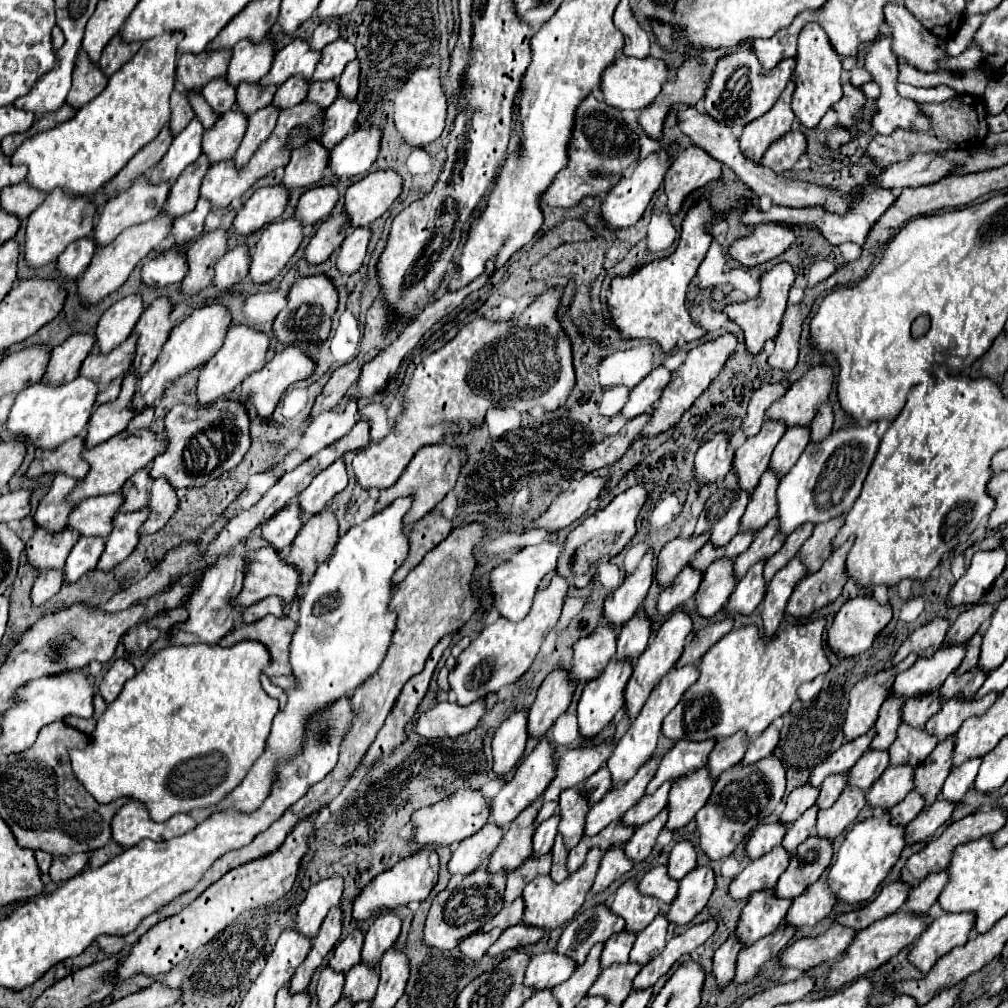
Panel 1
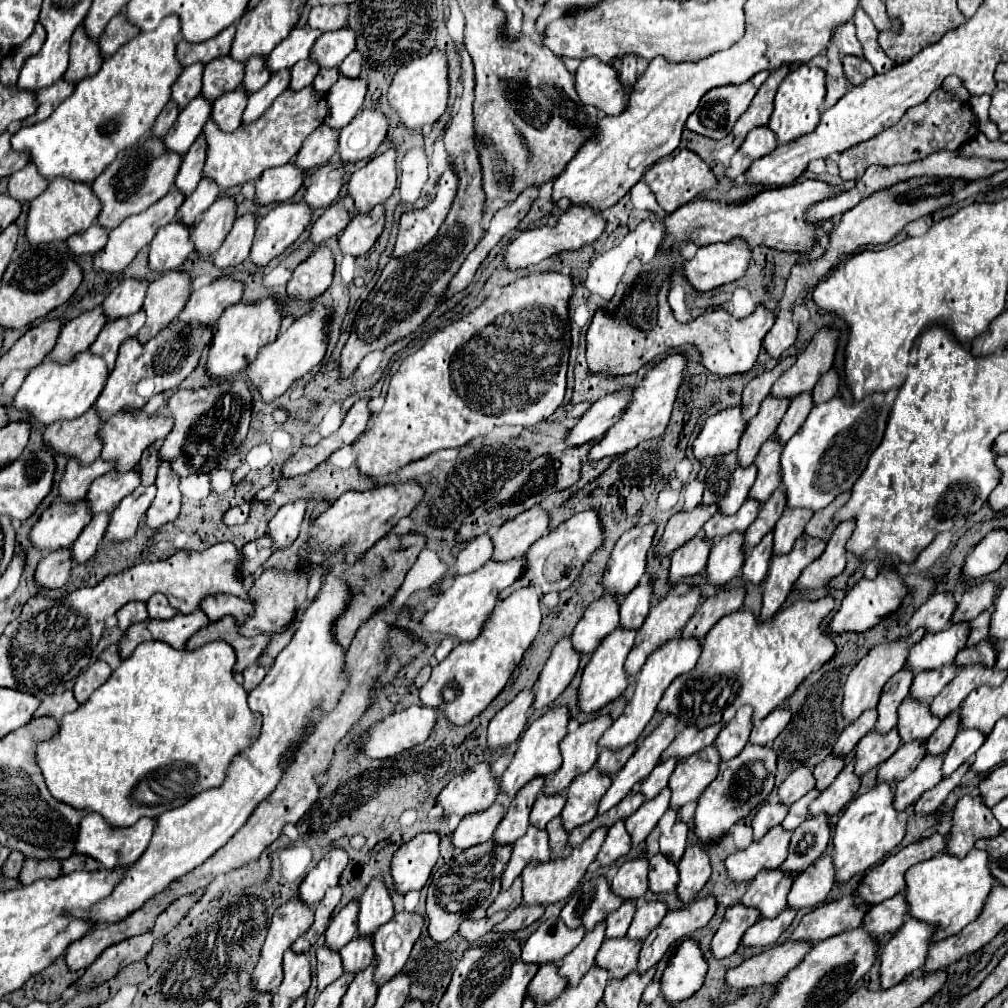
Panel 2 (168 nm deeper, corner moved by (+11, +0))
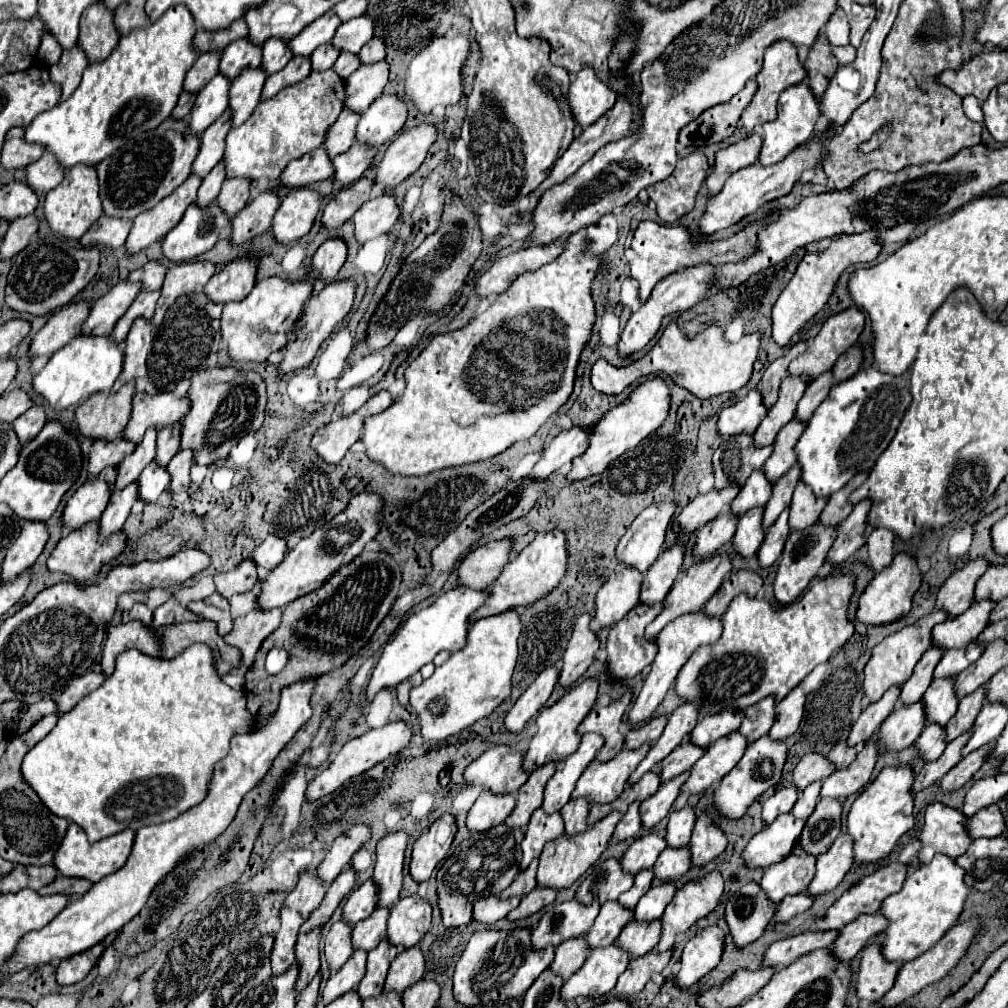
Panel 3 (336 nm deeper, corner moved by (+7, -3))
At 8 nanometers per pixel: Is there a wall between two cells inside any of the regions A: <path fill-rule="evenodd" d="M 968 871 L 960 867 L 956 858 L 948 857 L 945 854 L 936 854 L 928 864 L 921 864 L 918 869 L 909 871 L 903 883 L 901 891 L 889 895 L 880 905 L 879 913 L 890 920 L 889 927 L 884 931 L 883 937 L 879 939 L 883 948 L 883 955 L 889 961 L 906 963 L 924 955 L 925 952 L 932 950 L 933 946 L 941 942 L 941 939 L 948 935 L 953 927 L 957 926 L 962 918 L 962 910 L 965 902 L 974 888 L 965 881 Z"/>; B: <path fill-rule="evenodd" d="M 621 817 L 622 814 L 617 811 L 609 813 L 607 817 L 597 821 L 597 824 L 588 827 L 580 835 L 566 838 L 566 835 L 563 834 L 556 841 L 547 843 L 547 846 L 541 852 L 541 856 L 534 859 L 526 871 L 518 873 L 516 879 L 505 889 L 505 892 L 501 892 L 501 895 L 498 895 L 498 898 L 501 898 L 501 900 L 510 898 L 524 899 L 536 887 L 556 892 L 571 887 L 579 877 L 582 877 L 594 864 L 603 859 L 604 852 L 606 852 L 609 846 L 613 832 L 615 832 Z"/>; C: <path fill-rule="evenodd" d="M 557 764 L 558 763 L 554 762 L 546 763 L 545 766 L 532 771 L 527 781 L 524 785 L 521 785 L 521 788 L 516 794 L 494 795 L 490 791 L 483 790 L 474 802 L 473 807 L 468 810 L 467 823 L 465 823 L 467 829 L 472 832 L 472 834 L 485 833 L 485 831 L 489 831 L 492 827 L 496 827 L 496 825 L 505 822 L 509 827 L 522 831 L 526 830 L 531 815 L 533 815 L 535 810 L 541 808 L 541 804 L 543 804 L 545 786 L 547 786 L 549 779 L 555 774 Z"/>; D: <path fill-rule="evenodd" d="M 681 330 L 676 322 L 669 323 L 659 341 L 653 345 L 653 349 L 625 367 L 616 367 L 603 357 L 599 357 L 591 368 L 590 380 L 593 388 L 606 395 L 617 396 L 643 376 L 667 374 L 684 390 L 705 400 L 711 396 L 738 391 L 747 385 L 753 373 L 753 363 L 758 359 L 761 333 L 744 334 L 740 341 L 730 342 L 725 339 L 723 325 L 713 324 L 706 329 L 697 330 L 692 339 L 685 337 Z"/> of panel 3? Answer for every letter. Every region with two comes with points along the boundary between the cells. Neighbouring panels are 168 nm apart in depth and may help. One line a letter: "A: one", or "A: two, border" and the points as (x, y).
A: one
B: two, border (538, 858), (535, 873), (536, 886)
C: two, border (516, 794), (514, 807), (504, 821)
D: one

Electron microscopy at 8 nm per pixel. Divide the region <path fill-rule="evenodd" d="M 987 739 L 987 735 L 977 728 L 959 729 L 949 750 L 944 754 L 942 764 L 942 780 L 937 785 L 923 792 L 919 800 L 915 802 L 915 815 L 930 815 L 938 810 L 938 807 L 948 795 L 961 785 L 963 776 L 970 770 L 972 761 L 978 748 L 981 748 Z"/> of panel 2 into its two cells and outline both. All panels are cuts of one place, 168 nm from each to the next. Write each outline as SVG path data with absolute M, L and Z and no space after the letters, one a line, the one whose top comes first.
M977 728L959 729L949 750L944 754L944 763L942 764L942 776L953 775L969 759L973 759L978 748L981 748L987 739L987 735Z
M969 759L964 764L961 764L953 775L943 777L937 785L930 788L928 791L923 792L919 800L915 802L914 813L915 815L930 815L938 810L938 807L948 797L948 795L961 785L963 776L970 770L973 759Z

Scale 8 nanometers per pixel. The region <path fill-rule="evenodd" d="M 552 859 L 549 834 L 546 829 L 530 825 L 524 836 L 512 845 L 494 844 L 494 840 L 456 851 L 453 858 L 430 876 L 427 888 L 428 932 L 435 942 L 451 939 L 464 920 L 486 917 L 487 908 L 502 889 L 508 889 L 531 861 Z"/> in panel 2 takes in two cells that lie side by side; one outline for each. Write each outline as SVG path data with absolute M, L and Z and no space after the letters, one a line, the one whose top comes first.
M530 825L524 836L512 844L512 853L502 872L502 889L508 889L531 861L552 859L549 834L546 829Z
M494 840L456 851L453 858L430 876L427 888L428 932L435 942L451 939L464 920L486 917L487 908L502 891L502 872L510 860L512 845L494 844Z

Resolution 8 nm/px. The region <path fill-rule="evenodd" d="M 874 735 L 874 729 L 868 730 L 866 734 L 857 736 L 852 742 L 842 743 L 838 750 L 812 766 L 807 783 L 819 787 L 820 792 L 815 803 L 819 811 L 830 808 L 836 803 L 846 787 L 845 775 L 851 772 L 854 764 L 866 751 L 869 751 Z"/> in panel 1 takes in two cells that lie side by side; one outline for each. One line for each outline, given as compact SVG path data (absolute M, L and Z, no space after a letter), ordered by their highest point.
M871 729L862 736L857 736L852 742L842 743L842 746L832 754L823 758L817 765L812 766L808 784L819 787L822 781L833 774L847 775L852 767L866 751L869 751L870 742L875 735L875 730Z
M833 774L825 778L822 781L822 785L819 786L820 792L815 803L819 811L832 807L838 800L838 797L840 797L840 794L842 794L842 791L845 790L845 787L845 775Z

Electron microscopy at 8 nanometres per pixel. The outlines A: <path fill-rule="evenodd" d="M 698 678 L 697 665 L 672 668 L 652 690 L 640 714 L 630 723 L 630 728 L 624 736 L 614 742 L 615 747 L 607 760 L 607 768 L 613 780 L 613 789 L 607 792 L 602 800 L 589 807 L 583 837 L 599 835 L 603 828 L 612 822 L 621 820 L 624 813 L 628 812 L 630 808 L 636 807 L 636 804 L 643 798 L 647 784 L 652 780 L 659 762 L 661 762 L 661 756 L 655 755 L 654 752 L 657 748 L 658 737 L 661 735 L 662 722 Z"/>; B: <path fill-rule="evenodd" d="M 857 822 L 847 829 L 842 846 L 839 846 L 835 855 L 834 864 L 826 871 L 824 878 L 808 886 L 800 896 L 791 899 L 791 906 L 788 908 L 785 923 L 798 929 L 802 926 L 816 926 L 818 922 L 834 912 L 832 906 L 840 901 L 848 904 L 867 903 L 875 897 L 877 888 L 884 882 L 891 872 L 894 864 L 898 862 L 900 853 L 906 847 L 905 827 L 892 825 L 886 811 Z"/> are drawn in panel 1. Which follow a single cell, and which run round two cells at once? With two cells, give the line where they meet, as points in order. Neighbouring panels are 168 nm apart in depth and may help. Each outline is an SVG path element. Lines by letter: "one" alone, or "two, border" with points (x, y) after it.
A: two, border (654, 755), (629, 780), (613, 788)
B: two, border (824, 878), (830, 890), (837, 902)

